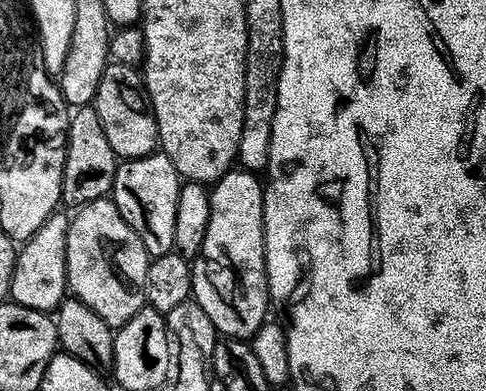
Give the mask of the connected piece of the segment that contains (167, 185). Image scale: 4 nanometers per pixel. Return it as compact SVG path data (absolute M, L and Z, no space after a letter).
M158 150L135 160L122 160L114 169L114 205L120 210L124 222L136 230L140 242L144 242L144 250L151 258L168 254L175 247L179 187L180 177L176 166L172 166L170 159Z

